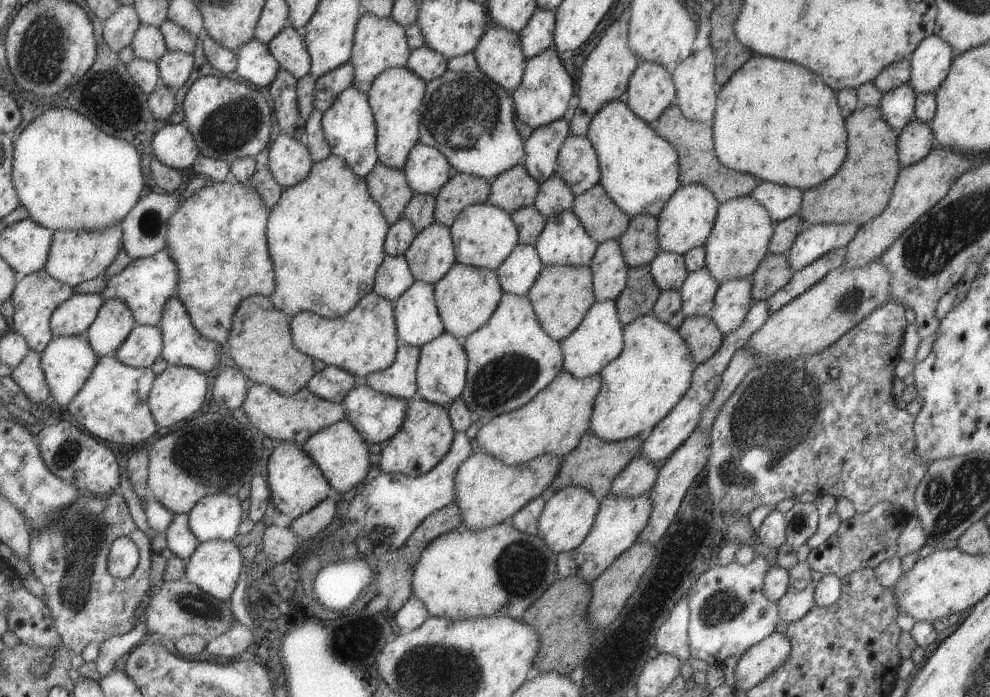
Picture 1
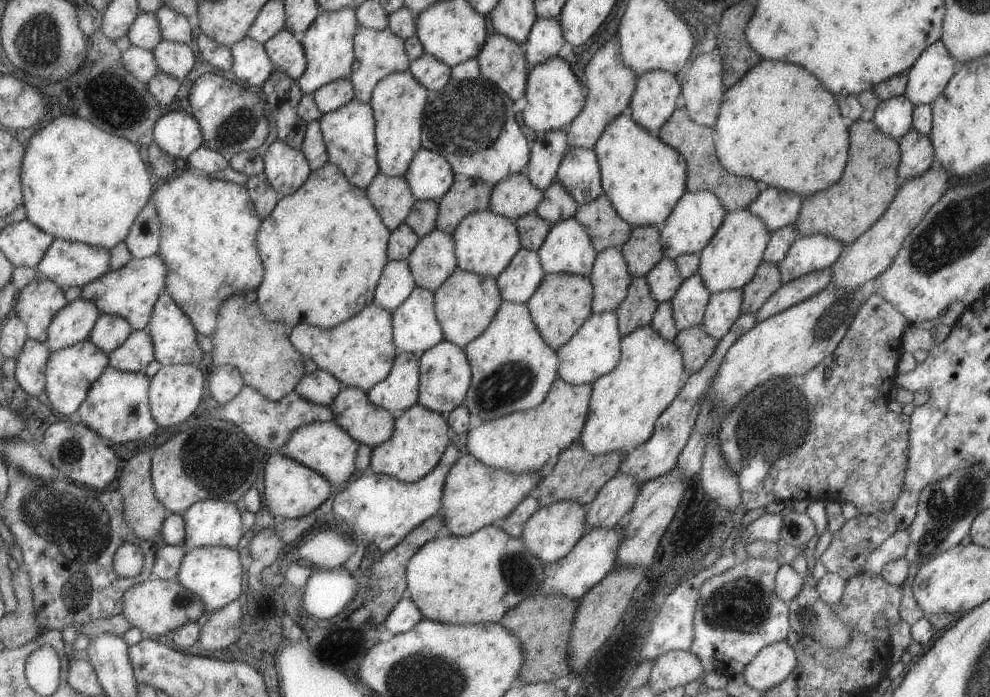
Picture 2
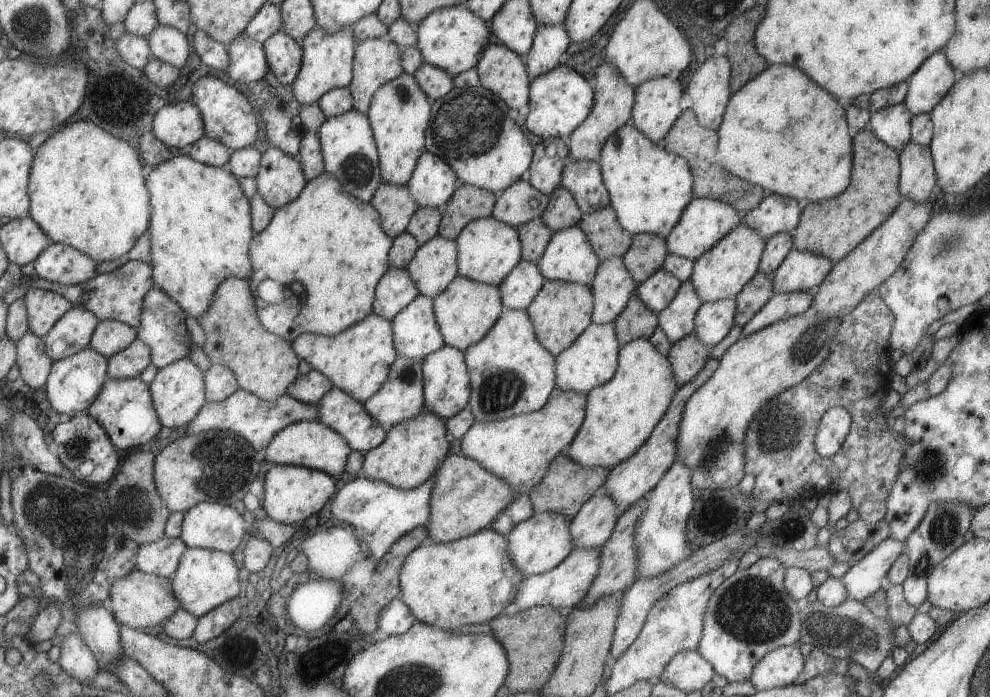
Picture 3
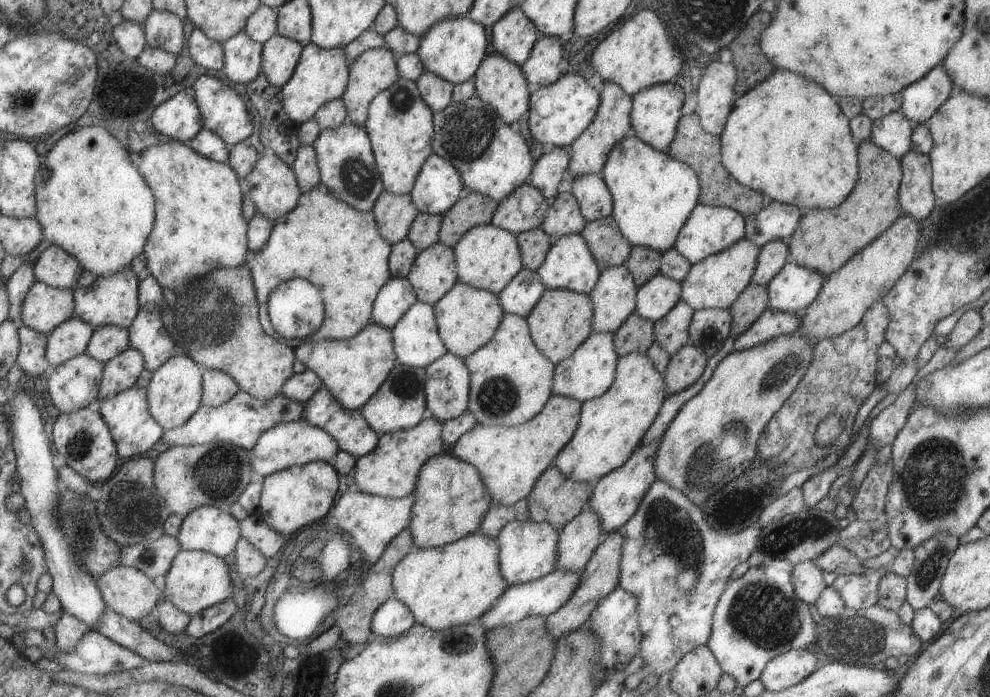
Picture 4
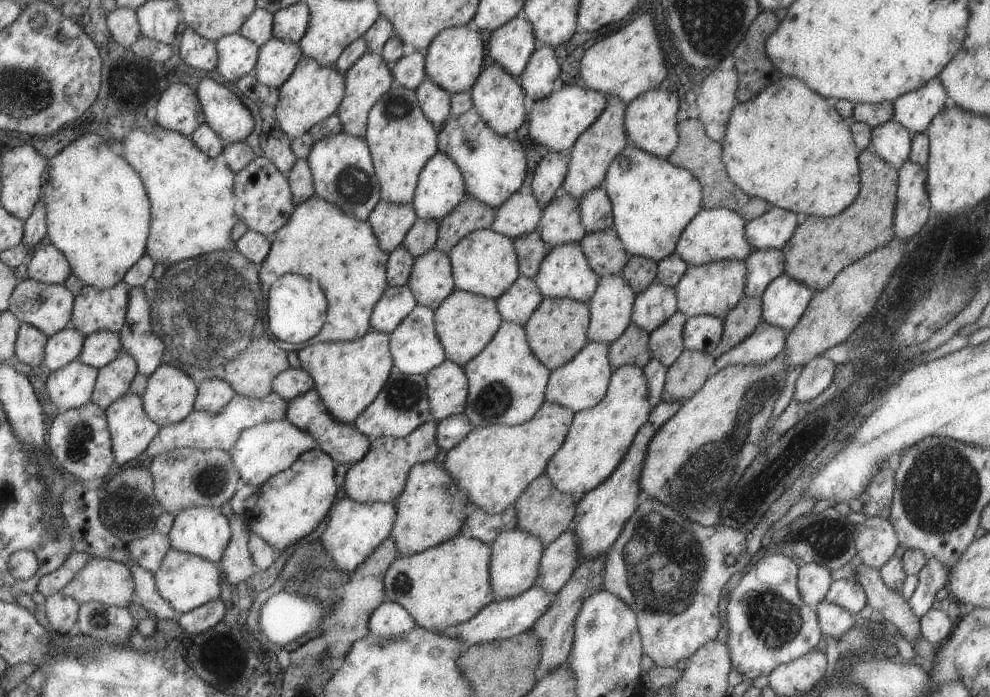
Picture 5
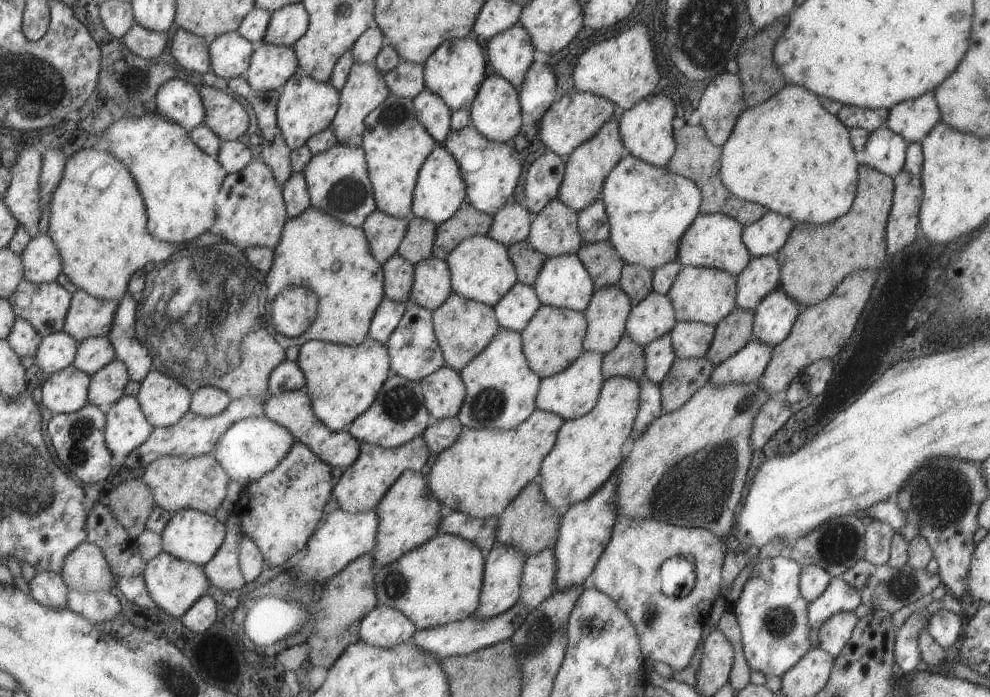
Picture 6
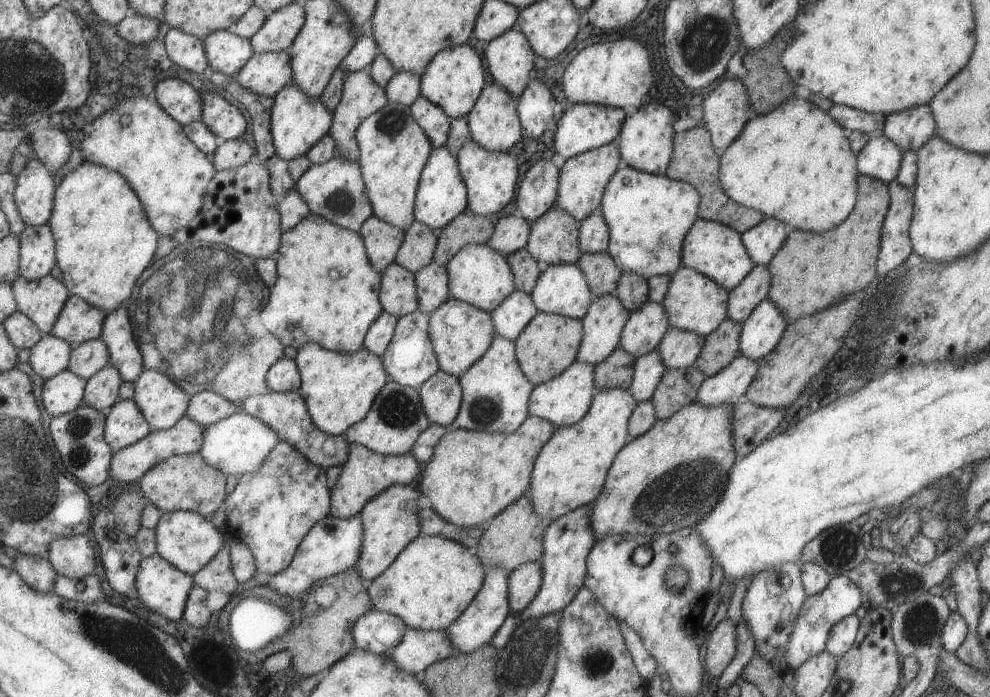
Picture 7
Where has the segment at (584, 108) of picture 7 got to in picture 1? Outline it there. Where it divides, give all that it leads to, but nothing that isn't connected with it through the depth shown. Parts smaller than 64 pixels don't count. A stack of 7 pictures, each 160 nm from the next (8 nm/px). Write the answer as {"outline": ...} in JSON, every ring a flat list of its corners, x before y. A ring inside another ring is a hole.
{"outline":[[547,47,534,57,526,59,520,83,510,96,517,118,534,129,562,118,572,94,573,82,563,69,563,62,557,57,557,52]]}

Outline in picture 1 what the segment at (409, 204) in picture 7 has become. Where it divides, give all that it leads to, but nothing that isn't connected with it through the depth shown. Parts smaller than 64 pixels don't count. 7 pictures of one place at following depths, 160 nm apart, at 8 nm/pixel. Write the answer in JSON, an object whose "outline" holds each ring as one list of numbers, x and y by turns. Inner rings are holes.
{"outline":[[391,67,380,72,366,92,376,126,376,153,380,163,402,169,407,153,418,142,419,106,426,82,406,67]]}

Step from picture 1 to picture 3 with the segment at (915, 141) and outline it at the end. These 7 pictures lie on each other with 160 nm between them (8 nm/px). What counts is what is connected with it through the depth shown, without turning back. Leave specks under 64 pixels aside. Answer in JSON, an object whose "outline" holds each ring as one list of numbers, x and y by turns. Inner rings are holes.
{"outline":[[909,140,898,152,898,157,898,189,901,196,915,203,929,200,936,178,929,147]]}

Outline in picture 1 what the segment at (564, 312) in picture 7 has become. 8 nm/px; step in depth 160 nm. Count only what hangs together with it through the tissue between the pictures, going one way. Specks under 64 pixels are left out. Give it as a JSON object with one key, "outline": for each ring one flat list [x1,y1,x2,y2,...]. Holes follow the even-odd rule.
{"outline":[[567,209,546,218,534,247,544,265,587,267,597,245,573,211]]}

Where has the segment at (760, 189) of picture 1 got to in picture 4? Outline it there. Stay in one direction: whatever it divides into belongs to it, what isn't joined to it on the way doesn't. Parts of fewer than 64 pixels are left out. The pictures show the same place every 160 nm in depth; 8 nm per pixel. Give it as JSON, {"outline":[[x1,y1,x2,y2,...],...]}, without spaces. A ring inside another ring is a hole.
{"outline":[[767,201,759,212,744,217,744,237,759,248,770,240,786,241,799,219,797,206]]}

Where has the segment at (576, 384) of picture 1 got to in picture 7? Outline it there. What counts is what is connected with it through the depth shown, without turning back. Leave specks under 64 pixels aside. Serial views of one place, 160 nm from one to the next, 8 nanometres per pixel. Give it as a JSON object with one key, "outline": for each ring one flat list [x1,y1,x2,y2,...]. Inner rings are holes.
{"outline":[[527,416,526,420,513,433,489,433,469,431,464,429,446,431,439,442,435,444,433,455,425,468,421,470,416,486,429,499,431,508,449,524,457,527,471,527,487,524,503,508,513,504,527,493,529,476,531,475,536,457,543,444,555,432,551,422,541,420,535,416]]}

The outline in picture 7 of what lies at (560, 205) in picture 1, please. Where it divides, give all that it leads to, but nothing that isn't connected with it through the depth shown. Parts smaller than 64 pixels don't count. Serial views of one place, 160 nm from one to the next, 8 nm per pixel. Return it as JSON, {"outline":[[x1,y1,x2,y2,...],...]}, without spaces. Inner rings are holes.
{"outline":[[556,206,549,208,530,223,525,248,542,266,575,264,582,254,578,246,578,223]]}

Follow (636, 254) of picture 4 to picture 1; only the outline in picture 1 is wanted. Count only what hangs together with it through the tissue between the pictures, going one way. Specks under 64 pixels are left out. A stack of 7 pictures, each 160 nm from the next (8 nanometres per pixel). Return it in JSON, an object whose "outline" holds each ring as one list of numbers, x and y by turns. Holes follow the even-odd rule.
{"outline":[[648,214,633,215,617,241,627,267,645,266,659,252,657,220]]}

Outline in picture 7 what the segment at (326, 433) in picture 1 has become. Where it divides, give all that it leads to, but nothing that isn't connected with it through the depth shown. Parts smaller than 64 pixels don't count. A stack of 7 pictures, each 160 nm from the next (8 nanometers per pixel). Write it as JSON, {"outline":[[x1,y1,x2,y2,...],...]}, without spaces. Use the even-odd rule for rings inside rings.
{"outline":[[240,411,205,427,197,454,207,466,219,470,223,475,241,476,247,472,255,472,255,468,263,464,263,458,277,442,280,442,279,438,267,424]]}

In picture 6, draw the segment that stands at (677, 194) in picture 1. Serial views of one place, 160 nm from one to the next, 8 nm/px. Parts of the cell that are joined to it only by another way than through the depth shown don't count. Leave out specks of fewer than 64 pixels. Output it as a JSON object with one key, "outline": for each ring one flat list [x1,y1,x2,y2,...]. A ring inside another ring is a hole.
{"outline":[[699,213,681,238,675,258,681,265,714,268,737,276,752,257,742,241,742,226,723,213]]}

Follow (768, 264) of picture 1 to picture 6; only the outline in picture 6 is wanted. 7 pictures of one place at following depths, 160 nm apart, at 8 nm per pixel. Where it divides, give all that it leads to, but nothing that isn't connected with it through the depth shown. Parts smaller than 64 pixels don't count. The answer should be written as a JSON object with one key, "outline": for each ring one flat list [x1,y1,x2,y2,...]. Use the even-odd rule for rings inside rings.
{"outline":[[736,306,715,325,714,337,705,358,715,366,743,348,743,345,753,338,753,321,753,311]]}

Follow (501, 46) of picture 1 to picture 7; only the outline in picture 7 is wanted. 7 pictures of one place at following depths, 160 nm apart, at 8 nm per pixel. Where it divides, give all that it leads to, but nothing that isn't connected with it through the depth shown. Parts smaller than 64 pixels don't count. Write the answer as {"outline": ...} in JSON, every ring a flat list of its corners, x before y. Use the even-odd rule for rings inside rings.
{"outline":[[486,84,481,90,477,101,469,114,467,114,466,122,469,130,469,138,489,152,509,152,515,142,523,136,520,126,517,110,517,99,508,95,507,92,499,86,499,84]]}

